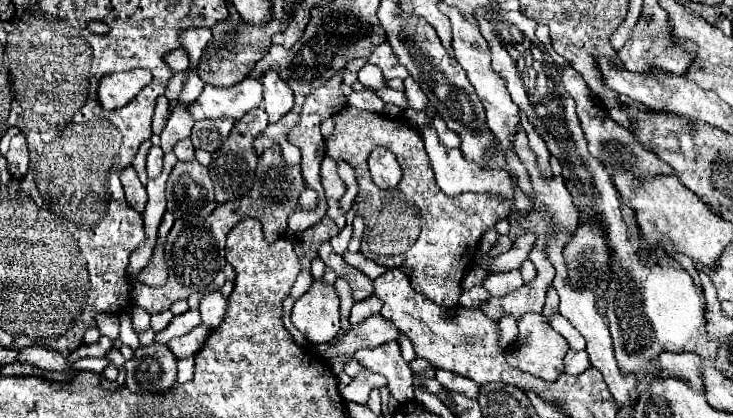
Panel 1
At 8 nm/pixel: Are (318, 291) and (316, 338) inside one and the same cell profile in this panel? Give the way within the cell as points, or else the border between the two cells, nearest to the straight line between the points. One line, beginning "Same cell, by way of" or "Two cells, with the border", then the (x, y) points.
Same cell, by way of (317, 315)

